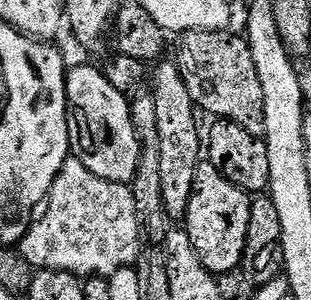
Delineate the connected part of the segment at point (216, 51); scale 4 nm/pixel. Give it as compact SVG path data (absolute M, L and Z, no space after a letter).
M186 31L178 36L179 57L177 64L181 77L189 89L196 108L208 111L216 120L236 123L249 133L265 136L265 92L261 89L261 77L257 77L257 65L253 65L253 53L242 34L231 35L226 31Z

